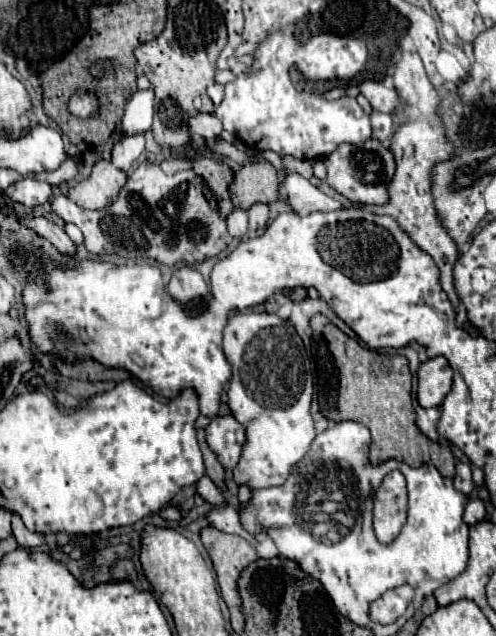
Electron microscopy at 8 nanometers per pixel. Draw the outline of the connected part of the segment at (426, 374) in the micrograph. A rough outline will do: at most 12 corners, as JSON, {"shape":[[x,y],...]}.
{"shape":[[445,357],[425,361],[417,401],[439,407],[453,385]]}

